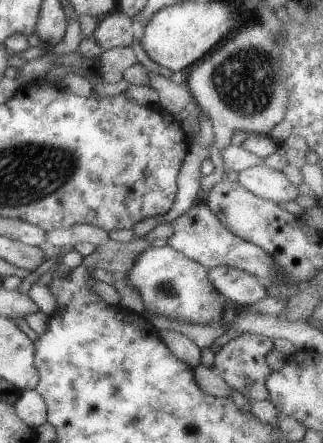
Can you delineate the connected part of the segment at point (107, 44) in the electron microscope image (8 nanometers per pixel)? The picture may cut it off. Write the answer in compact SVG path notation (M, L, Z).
M115 9L110 15L101 19L94 37L102 46L103 52L116 47L130 47L134 40L135 28L136 24L132 18Z

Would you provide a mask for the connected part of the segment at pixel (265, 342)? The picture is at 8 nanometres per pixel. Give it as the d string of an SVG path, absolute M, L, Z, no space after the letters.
M239 334L213 355L214 366L224 381L246 399L268 401L270 394L266 389L266 380L273 370L266 363L266 356L274 348L274 342L270 338L256 334Z

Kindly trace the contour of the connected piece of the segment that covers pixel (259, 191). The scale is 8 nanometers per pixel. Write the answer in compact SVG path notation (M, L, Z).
M265 165L252 166L238 172L238 182L254 195L276 203L295 201L300 195L282 171Z

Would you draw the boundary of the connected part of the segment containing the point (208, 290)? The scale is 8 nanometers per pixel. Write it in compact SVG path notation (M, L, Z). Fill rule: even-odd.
M169 245L148 248L146 252L142 252L126 278L130 286L143 296L146 311L164 314L168 320L182 320L188 324L212 324L214 320L223 319L226 304L230 304L226 296L214 289L203 264L194 262Z

